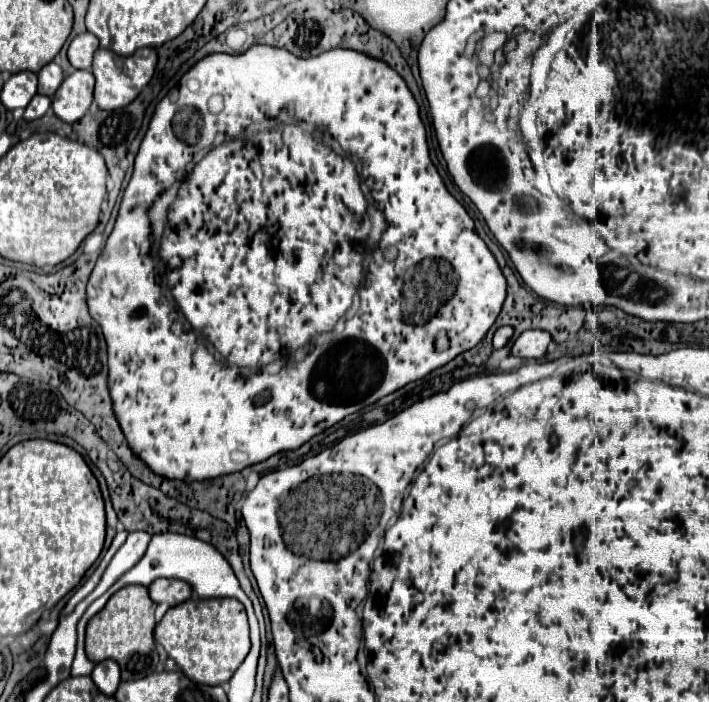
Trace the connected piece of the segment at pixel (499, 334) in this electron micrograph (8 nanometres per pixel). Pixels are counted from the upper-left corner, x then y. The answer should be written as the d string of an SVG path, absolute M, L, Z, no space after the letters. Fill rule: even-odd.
M502 326L502 328L498 328L496 334L494 334L494 348L496 348L496 350L504 348L504 346L508 344L508 340L512 338L512 334L514 334L514 330L512 330L510 326Z

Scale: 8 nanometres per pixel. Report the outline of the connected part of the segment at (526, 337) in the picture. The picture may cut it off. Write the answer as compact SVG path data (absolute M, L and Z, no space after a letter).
M526 330L522 332L514 346L512 346L512 354L514 356L522 356L522 358L542 358L546 354L546 348L548 344L552 342L552 336L550 332L544 332L544 330Z

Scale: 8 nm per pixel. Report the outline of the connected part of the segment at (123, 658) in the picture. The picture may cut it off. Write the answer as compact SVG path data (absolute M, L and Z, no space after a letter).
M124 586L122 590L118 590L108 602L106 606L88 622L88 628L86 628L86 652L88 652L88 658L92 662L100 662L100 660L116 660L120 664L120 670L122 670L122 680L134 680L134 678L144 678L152 672L158 670L158 650L156 650L156 642L154 642L154 610L156 610L156 604L150 600L148 596L148 588L146 586Z

